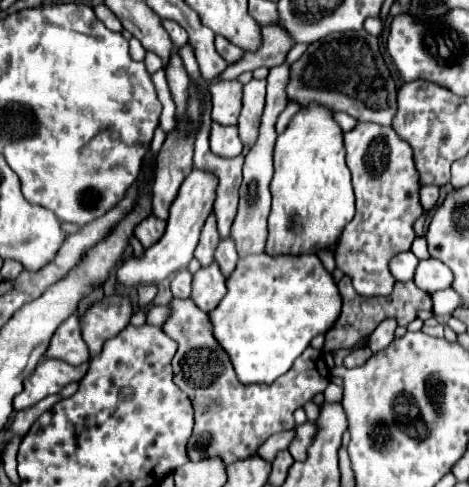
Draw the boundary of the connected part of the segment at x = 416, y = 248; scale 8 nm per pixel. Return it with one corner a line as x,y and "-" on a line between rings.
416,237
411,250
419,260
424,260
430,257
425,237

